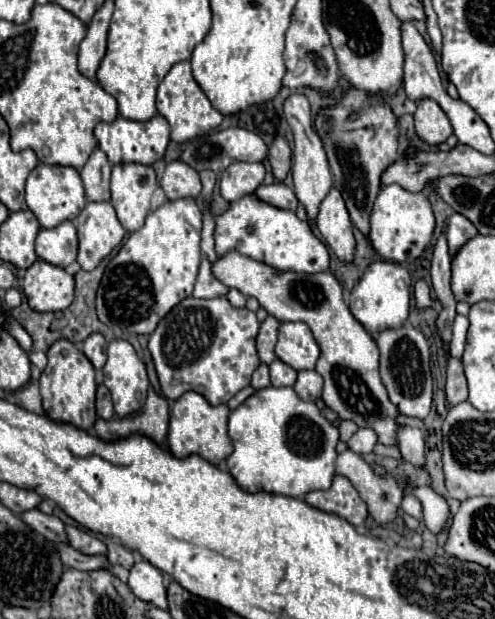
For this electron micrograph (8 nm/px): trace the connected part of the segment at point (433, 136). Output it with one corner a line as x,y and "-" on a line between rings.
431,98
419,100
413,116
415,116
415,130
419,138
431,146
445,142
453,134
449,118
441,110
441,106

